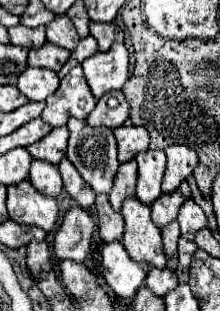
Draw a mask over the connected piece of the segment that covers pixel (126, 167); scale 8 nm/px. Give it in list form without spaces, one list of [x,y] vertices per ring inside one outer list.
[[[127,161],[121,163],[119,173],[115,177],[113,189],[109,193],[109,201],[113,205],[113,209],[121,211],[121,205],[127,197],[135,197],[135,185],[137,185],[137,161]]]

